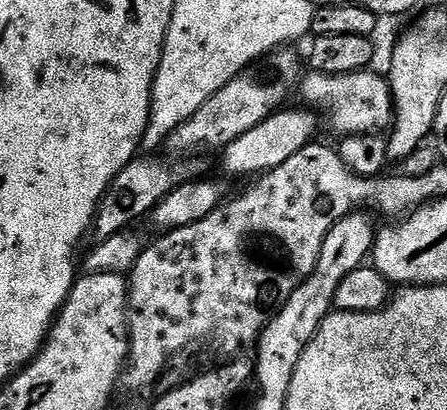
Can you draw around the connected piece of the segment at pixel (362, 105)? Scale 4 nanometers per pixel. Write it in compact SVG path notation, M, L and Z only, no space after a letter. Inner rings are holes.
M369 69L357 74L307 73L301 79L302 98L307 107L313 108L330 125L330 130L337 136L352 134L377 134L389 131L394 121L394 97L390 91L389 81L378 74L370 74ZM326 117L326 118L325 118Z

